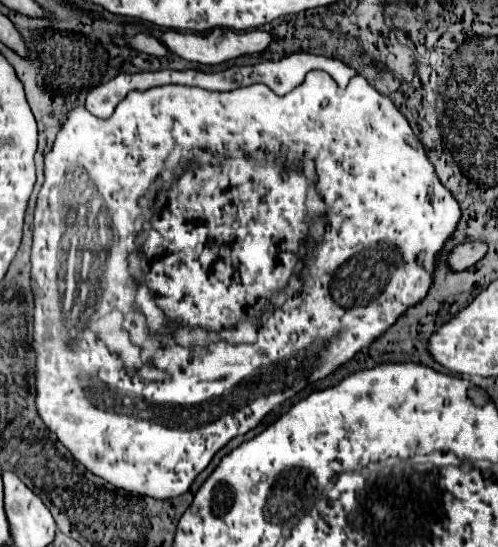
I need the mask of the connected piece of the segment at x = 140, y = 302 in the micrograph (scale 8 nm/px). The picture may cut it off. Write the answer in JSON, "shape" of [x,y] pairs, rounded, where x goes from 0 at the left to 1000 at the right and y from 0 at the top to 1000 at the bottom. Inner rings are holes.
{"shape":[[[622,130],[622,133],[618,133],[618,137],[614,137],[614,144],[610,144],[610,152],[606,152],[606,155],[598,155],[598,159],[594,159],[594,163],[590,163],[590,166],[582,166],[582,170],[574,170],[574,174],[570,174],[570,177],[562,177],[562,174],[554,174],[554,170],[550,170],[550,166],[542,166],[542,163],[538,163],[538,159],[530,159],[530,155],[498,155],[498,159],[482,159],[482,163],[470,163],[470,166],[458,166],[458,170],[426,170],[426,166],[414,166],[414,163],[402,163],[402,159],[369,159],[369,155],[329,155],[329,159],[305,159],[305,163],[297,163],[297,166],[289,166],[289,170],[277,170],[277,166],[265,166],[265,170],[261,170],[261,174],[257,174],[257,177],[253,177],[253,181],[249,181],[249,185],[241,185],[241,188],[237,188],[237,196],[233,196],[233,203],[229,203],[229,210],[225,210],[225,214],[221,214],[221,218],[193,218],[193,214],[189,214],[189,210],[181,210],[181,207],[177,207],[177,203],[173,203],[173,199],[169,199],[169,196],[153,196],[153,199],[149,199],[149,203],[141,203],[141,207],[137,207],[137,218],[133,218],[133,225],[129,225],[129,229],[124,229],[124,236],[120,236],[120,243],[116,243],[116,250],[112,250],[112,258],[108,258],[108,269],[104,269],[104,276],[100,276],[100,280],[96,280],[96,283],[92,283],[92,287],[88,287],[88,320],[92,320],[92,327],[88,327],[88,342],[84,342],[84,349],[80,349],[80,356],[76,356],[76,375],[72,375],[72,389],[68,389],[68,444],[64,444],[64,532],[68,532],[68,554],[72,554],[72,561],[68,561],[68,638],[72,638],[72,653],[76,653],[76,660],[72,660],[72,711],[76,711],[76,726],[72,726],[72,744],[76,744],[76,755],[80,755],[80,762],[84,762],[84,770],[88,770],[88,773],[92,773],[92,777],[96,777],[96,784],[104,784],[104,788],[108,788],[108,792],[112,792],[112,795],[116,795],[116,803],[120,803],[120,806],[124,806],[124,810],[129,810],[129,814],[133,814],[133,817],[137,817],[137,821],[141,821],[141,824],[145,824],[145,832],[149,832],[149,835],[153,835],[153,839],[157,839],[157,843],[161,843],[161,846],[165,846],[165,850],[169,850],[169,854],[173,854],[173,857],[181,857],[181,861],[185,861],[185,865],[189,865],[189,868],[197,868],[197,872],[205,872],[205,876],[213,876],[213,879],[217,879],[217,883],[225,883],[225,887],[229,887],[229,890],[237,890],[237,894],[249,894],[249,898],[261,898],[261,901],[281,901],[281,905],[301,905],[301,909],[313,909],[313,912],[341,912],[341,909],[357,909],[357,905],[365,905],[365,901],[373,901],[373,898],[378,898],[378,894],[382,894],[382,887],[386,887],[386,879],[390,879],[390,876],[394,876],[394,872],[398,872],[398,868],[402,868],[402,865],[406,865],[406,861],[410,861],[410,857],[414,857],[414,854],[418,854],[418,846],[422,846],[422,843],[426,843],[426,835],[430,835],[430,832],[434,832],[434,828],[438,828],[438,824],[442,824],[442,821],[446,821],[446,817],[450,817],[450,814],[454,814],[454,810],[458,810],[458,806],[466,806],[466,803],[470,803],[470,799],[474,799],[474,795],[490,795],[490,792],[498,792],[498,788],[506,788],[506,784],[510,784],[510,781],[514,781],[514,777],[518,777],[518,773],[522,773],[522,770],[526,770],[526,766],[530,766],[530,762],[534,762],[534,759],[538,759],[538,755],[542,755],[542,751],[546,751],[546,748],[550,748],[550,744],[558,744],[558,740],[566,740],[566,737],[570,737],[570,733],[574,733],[574,729],[582,729],[582,726],[590,726],[590,722],[594,722],[594,718],[602,718],[602,715],[606,715],[606,711],[610,711],[610,707],[614,707],[614,704],[622,704],[622,700],[631,700],[631,697],[639,697],[639,693],[651,693],[651,689],[659,689],[659,686],[663,686],[663,682],[667,682],[667,678],[675,678],[675,675],[679,675],[679,671],[683,671],[683,667],[691,667],[691,664],[695,664],[695,660],[699,660],[699,656],[707,656],[707,653],[711,653],[711,649],[715,649],[715,645],[719,645],[719,642],[723,642],[723,638],[731,638],[731,634],[739,634],[739,631],[743,631],[743,627],[747,627],[747,623],[751,623],[751,620],[755,620],[755,616],[759,616],[759,612],[763,612],[763,609],[771,609],[771,605],[775,605],[775,601],[779,601],[779,598],[783,598],[783,594],[787,594],[787,590],[791,590],[791,587],[795,587],[795,583],[799,583],[799,580],[803,580],[803,576],[807,576],[807,572],[811,572],[811,569],[815,569],[815,565],[819,565],[819,561],[823,561],[823,558],[831,558],[831,554],[839,554],[839,550],[843,550],[843,547],[851,547],[851,539],[855,539],[855,536],[859,536],[859,528],[863,528],[863,517],[867,517],[867,495],[871,495],[871,477],[876,477],[876,466],[880,466],[880,459],[884,459],[884,455],[888,455],[888,448],[892,448],[892,441],[896,441],[896,437],[900,437],[900,433],[904,433],[904,430],[908,430],[908,426],[912,426],[912,419],[916,419],[916,408],[920,408],[920,400],[924,400],[924,375],[920,375],[920,367],[916,367],[916,364],[912,364],[912,360],[908,360],[908,356],[904,356],[904,349],[900,349],[900,346],[896,346],[896,342],[892,342],[892,338],[888,338],[888,335],[884,335],[884,331],[880,331],[880,324],[876,324],[876,316],[871,316],[871,305],[867,305],[867,302],[863,302],[863,294],[859,294],[859,287],[855,287],[855,280],[851,280],[851,269],[847,269],[847,261],[843,261],[843,254],[839,254],[839,250],[835,250],[835,247],[831,247],[831,239],[827,239],[827,236],[823,236],[823,229],[819,229],[819,221],[815,221],[815,218],[811,218],[811,210],[807,210],[807,207],[803,207],[803,203],[799,203],[799,199],[795,199],[795,192],[791,192],[791,188],[787,188],[787,185],[783,185],[783,181],[779,181],[779,177],[767,177],[767,174],[763,174],[763,170],[759,170],[759,166],[755,166],[755,163],[751,163],[751,159],[743,159],[743,155],[739,155],[739,148],[735,148],[735,144],[731,144],[731,141],[723,141],[723,137],[715,137],[715,141],[707,141],[707,144],[703,144],[703,152],[699,152],[699,155],[695,155],[695,159],[691,159],[691,163],[687,163],[687,159],[683,159],[683,155],[679,155],[679,152],[675,152],[675,148],[671,148],[671,144],[667,144],[667,141],[663,141],[663,137],[659,137],[659,133],[651,133],[651,130]],[[514,276],[530,276],[530,280],[542,280],[542,283],[550,283],[550,287],[554,287],[554,291],[550,291],[550,294],[546,294],[546,291],[510,291],[510,283],[514,283]],[[574,280],[586,280],[586,283],[594,283],[594,287],[606,287],[606,291],[622,291],[622,294],[631,294],[631,305],[635,305],[635,349],[639,349],[639,356],[643,356],[643,360],[647,360],[647,364],[651,364],[651,371],[655,371],[655,375],[659,375],[659,382],[663,382],[663,386],[659,386],[659,389],[655,389],[655,397],[651,397],[651,404],[655,404],[655,411],[651,411],[651,437],[647,437],[647,441],[639,441],[639,444],[635,444],[635,448],[627,448],[627,452],[622,452],[622,459],[618,459],[618,455],[614,455],[614,463],[610,463],[610,473],[606,473],[606,477],[610,477],[610,503],[602,503],[602,517],[606,517],[606,528],[602,528],[602,532],[598,532],[598,536],[594,536],[594,539],[590,539],[590,543],[578,543],[578,541],[564,541],[564,539],[562,539],[562,537],[564,537],[564,536],[562,536],[562,534],[556,534],[556,536],[552,536],[552,537],[550,537],[550,539],[548,539],[548,541],[546,541],[546,543],[544,543],[544,547],[542,547],[542,552],[544,552],[544,556],[546,556],[546,559],[550,559],[550,561],[554,561],[554,565],[538,565],[538,569],[534,569],[534,572],[530,572],[530,576],[526,576],[526,580],[518,580],[518,620],[516,620],[516,603],[514,603],[514,600],[512,600],[512,598],[510,598],[510,596],[508,596],[508,590],[506,590],[506,589],[504,589],[504,587],[502,587],[502,583],[500,583],[500,581],[484,581],[484,585],[482,585],[482,589],[480,589],[480,590],[478,590],[478,592],[476,592],[476,598],[474,598],[474,600],[472,600],[472,601],[468,601],[468,603],[462,603],[462,601],[454,601],[454,600],[446,600],[446,601],[444,601],[444,603],[442,603],[442,605],[414,605],[414,603],[412,603],[412,601],[408,601],[408,600],[404,600],[404,598],[394,598],[394,600],[378,600],[378,598],[373,598],[373,596],[361,596],[361,600],[359,600],[359,601],[361,601],[361,605],[355,605],[355,607],[351,607],[351,609],[349,609],[349,611],[347,611],[347,614],[345,614],[345,616],[347,616],[347,620],[349,620],[349,622],[351,622],[351,623],[353,623],[353,625],[355,625],[355,627],[357,627],[357,629],[359,629],[359,631],[363,631],[363,633],[367,633],[367,634],[371,634],[371,636],[378,636],[378,638],[380,638],[380,640],[390,640],[390,638],[392,638],[392,636],[396,636],[396,634],[402,634],[402,636],[414,636],[414,638],[402,638],[402,642],[382,642],[382,653],[378,653],[378,660],[369,660],[369,664],[357,664],[357,667],[349,667],[349,675],[345,675],[345,671],[337,671],[337,675],[333,675],[333,678],[337,678],[337,682],[341,682],[341,689],[345,689],[345,693],[333,693],[333,691],[337,691],[337,687],[335,687],[335,684],[333,684],[333,682],[331,682],[331,680],[325,680],[325,678],[321,678],[321,676],[317,676],[317,675],[313,675],[313,673],[311,673],[311,671],[309,671],[309,669],[307,669],[307,667],[291,667],[291,669],[287,669],[287,671],[283,671],[283,673],[275,673],[275,667],[277,667],[277,664],[279,664],[279,658],[281,658],[281,638],[279,638],[279,636],[277,636],[277,634],[275,634],[275,633],[267,633],[267,629],[263,629],[263,627],[259,627],[259,625],[257,625],[257,611],[255,611],[255,607],[253,607],[253,605],[251,605],[251,603],[249,603],[249,601],[247,601],[247,600],[245,600],[245,592],[225,592],[225,581],[223,581],[223,578],[225,578],[225,572],[223,572],[223,570],[225,570],[225,569],[227,569],[227,567],[231,567],[231,565],[237,565],[237,567],[241,567],[241,569],[253,569],[253,567],[257,567],[257,569],[259,569],[259,567],[261,567],[261,569],[263,569],[263,558],[261,558],[261,556],[267,556],[267,552],[269,552],[269,565],[273,565],[273,567],[275,567],[275,569],[281,569],[281,570],[283,570],[283,572],[285,572],[285,574],[287,574],[287,576],[289,576],[289,578],[291,578],[291,580],[293,580],[293,592],[295,592],[295,596],[297,596],[297,600],[299,600],[299,609],[301,609],[301,611],[303,611],[303,612],[311,612],[311,611],[315,611],[315,609],[317,609],[317,607],[319,607],[319,600],[323,600],[323,598],[325,598],[325,596],[327,596],[327,594],[329,594],[329,590],[331,590],[331,587],[329,587],[329,585],[323,585],[323,583],[319,583],[319,570],[321,570],[321,567],[319,567],[319,563],[317,563],[317,561],[315,561],[315,559],[313,559],[313,543],[317,543],[317,558],[321,558],[321,565],[325,565],[325,569],[329,569],[329,572],[333,572],[333,580],[337,580],[337,587],[345,587],[345,590],[349,590],[349,594],[361,594],[361,590],[378,590],[378,594],[386,594],[386,598],[390,598],[390,594],[410,594],[410,598],[422,598],[422,601],[442,601],[442,598],[466,598],[466,594],[470,594],[470,590],[474,590],[474,587],[478,587],[478,583],[482,583],[482,580],[486,580],[486,572],[490,572],[490,569],[498,569],[498,572],[502,572],[502,580],[510,580],[510,576],[514,576],[514,572],[510,572],[510,558],[514,558],[514,554],[518,554],[518,550],[538,550],[538,543],[542,543],[542,539],[546,539],[546,532],[550,532],[550,525],[554,525],[554,528],[558,528],[558,525],[574,525],[574,521],[578,521],[578,506],[582,506],[582,503],[586,503],[586,495],[590,495],[590,488],[594,488],[594,466],[598,466],[598,452],[602,452],[602,448],[622,448],[622,444],[631,444],[631,437],[627,437],[627,433],[622,433],[622,430],[618,430],[618,415],[614,415],[614,411],[606,411],[606,378],[610,378],[610,356],[614,356],[614,327],[610,327],[610,324],[606,324],[606,316],[602,316],[602,313],[598,313],[598,309],[590,309],[590,305],[586,305],[586,309],[574,309],[574,305],[570,305],[570,302],[566,302],[566,294],[558,294],[558,291],[562,291],[562,283],[574,283]],[[394,298],[398,298],[398,305],[394,305],[394,309],[390,309],[390,316],[369,316],[369,302],[373,302],[373,309],[378,309],[378,305],[382,305],[382,302],[394,302]],[[325,313],[341,313],[341,320],[337,320],[337,327],[341,327],[341,331],[353,331],[353,327],[357,327],[357,320],[361,320],[361,316],[369,316],[369,320],[365,320],[365,324],[361,324],[361,327],[357,327],[357,335],[353,335],[353,338],[349,338],[349,342],[345,342],[345,346],[341,346],[341,353],[337,353],[337,356],[333,356],[333,364],[329,364],[329,382],[325,382],[325,386],[321,386],[321,389],[317,389],[317,397],[313,397],[313,400],[309,400],[309,419],[305,419],[305,422],[301,422],[301,426],[297,426],[297,433],[293,433],[293,441],[289,441],[289,452],[285,452],[285,459],[293,459],[293,466],[297,466],[297,473],[301,473],[301,495],[297,495],[297,503],[293,503],[293,517],[301,517],[301,525],[305,525],[305,532],[309,532],[309,534],[297,534],[297,527],[295,527],[295,525],[293,525],[293,523],[291,523],[291,521],[283,521],[283,523],[281,523],[281,525],[279,525],[279,528],[277,528],[277,530],[275,530],[275,525],[277,525],[277,523],[275,523],[275,519],[273,519],[273,516],[271,516],[271,521],[269,521],[269,510],[267,510],[267,508],[265,508],[265,506],[263,506],[263,505],[261,505],[261,503],[259,503],[259,501],[257,501],[257,488],[255,488],[255,481],[253,481],[253,470],[255,470],[255,466],[257,466],[257,463],[265,463],[265,459],[277,459],[277,455],[281,455],[281,448],[285,448],[285,444],[281,444],[281,437],[277,437],[277,430],[281,430],[281,422],[285,422],[285,411],[289,411],[289,404],[293,404],[293,397],[289,397],[289,389],[285,389],[285,378],[281,378],[281,364],[285,364],[285,360],[293,360],[293,356],[297,356],[297,346],[301,346],[301,342],[305,342],[305,331],[309,331],[309,327],[313,327],[313,324],[317,324],[317,320],[321,320],[321,316],[325,316]],[[189,581],[205,581],[205,583],[199,583],[199,585],[197,585],[197,587],[195,587],[195,589],[193,589],[193,592],[191,592],[191,598],[189,598],[189,600],[187,600],[187,601],[183,601],[183,603],[185,603],[185,605],[187,605],[187,607],[189,607],[189,609],[191,609],[191,611],[193,611],[193,612],[195,612],[195,614],[197,614],[197,616],[199,616],[199,618],[201,618],[201,620],[203,620],[203,622],[205,622],[205,623],[209,623],[209,625],[211,625],[211,629],[213,629],[213,631],[215,631],[215,633],[217,633],[217,636],[219,636],[219,640],[221,640],[221,642],[217,642],[217,638],[205,638],[205,623],[201,623],[201,620],[197,620],[197,616],[193,616],[193,612],[189,612],[189,609],[185,609],[185,605],[181,605],[181,598],[177,598],[177,594],[181,594],[181,587],[185,587],[185,583],[189,583]],[[420,622],[422,622],[422,623],[430,623],[430,625],[434,625],[434,627],[426,627],[426,634],[416,634],[416,625],[418,625],[418,623],[420,623]],[[257,744],[281,744],[281,751],[273,751],[273,759],[265,759],[265,751],[257,751]]]}

